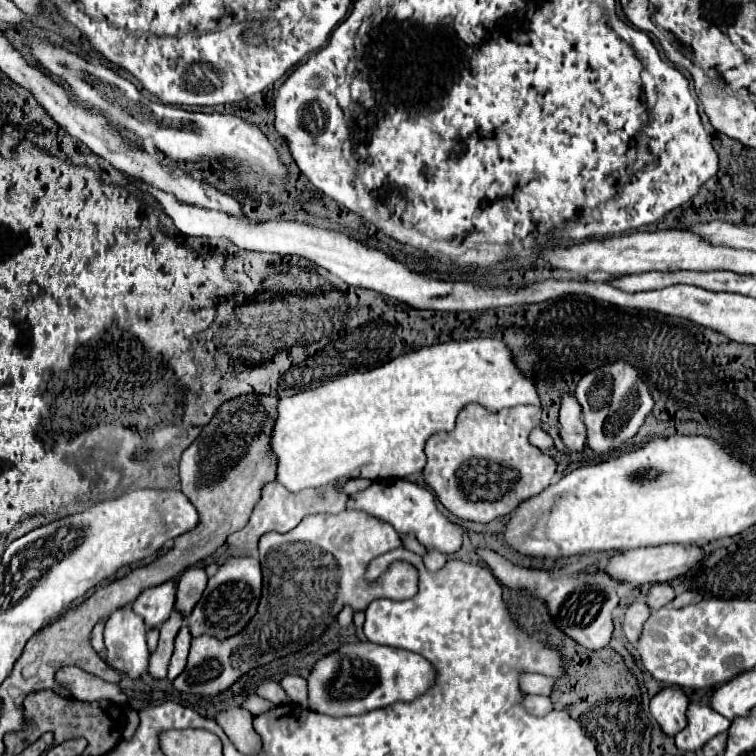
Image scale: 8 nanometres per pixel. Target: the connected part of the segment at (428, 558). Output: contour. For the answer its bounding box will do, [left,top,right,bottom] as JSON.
[423,548,447,572]

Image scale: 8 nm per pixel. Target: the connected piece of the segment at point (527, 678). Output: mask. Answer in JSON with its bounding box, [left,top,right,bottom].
[520,673,554,695]

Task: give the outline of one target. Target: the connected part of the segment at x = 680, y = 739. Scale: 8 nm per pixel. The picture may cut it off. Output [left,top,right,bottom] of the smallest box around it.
[676,703,730,751]

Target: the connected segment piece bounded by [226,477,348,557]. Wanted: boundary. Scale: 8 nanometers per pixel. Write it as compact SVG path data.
M336 479L328 485L322 487L314 487L314 489L304 489L298 493L288 491L284 485L280 485L278 481L270 481L262 487L260 499L254 505L252 517L247 525L240 531L233 533L227 538L227 543L239 550L240 553L255 557L258 555L258 542L260 537L268 531L278 531L278 533L288 533L290 529L294 529L302 517L310 515L310 513L340 513L346 509L346 501L348 501L348 493L344 493L344 483L348 479Z

